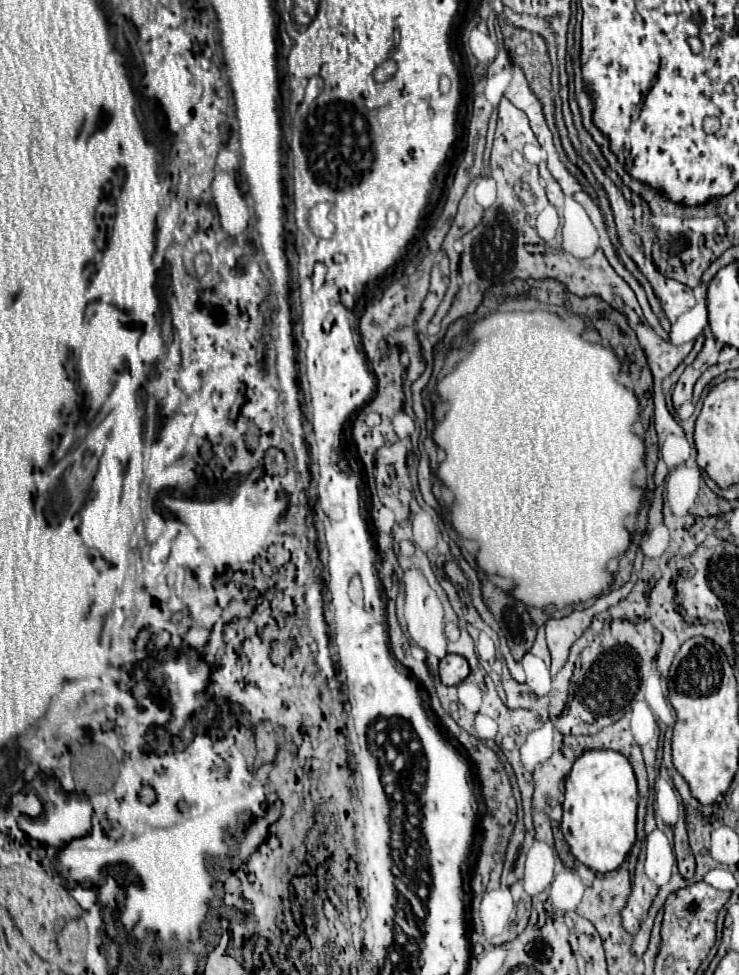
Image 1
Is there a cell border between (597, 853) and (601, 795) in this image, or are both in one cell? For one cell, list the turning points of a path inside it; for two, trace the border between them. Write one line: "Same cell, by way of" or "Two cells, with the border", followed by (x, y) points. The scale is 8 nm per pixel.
Same cell, by way of (595, 851)

